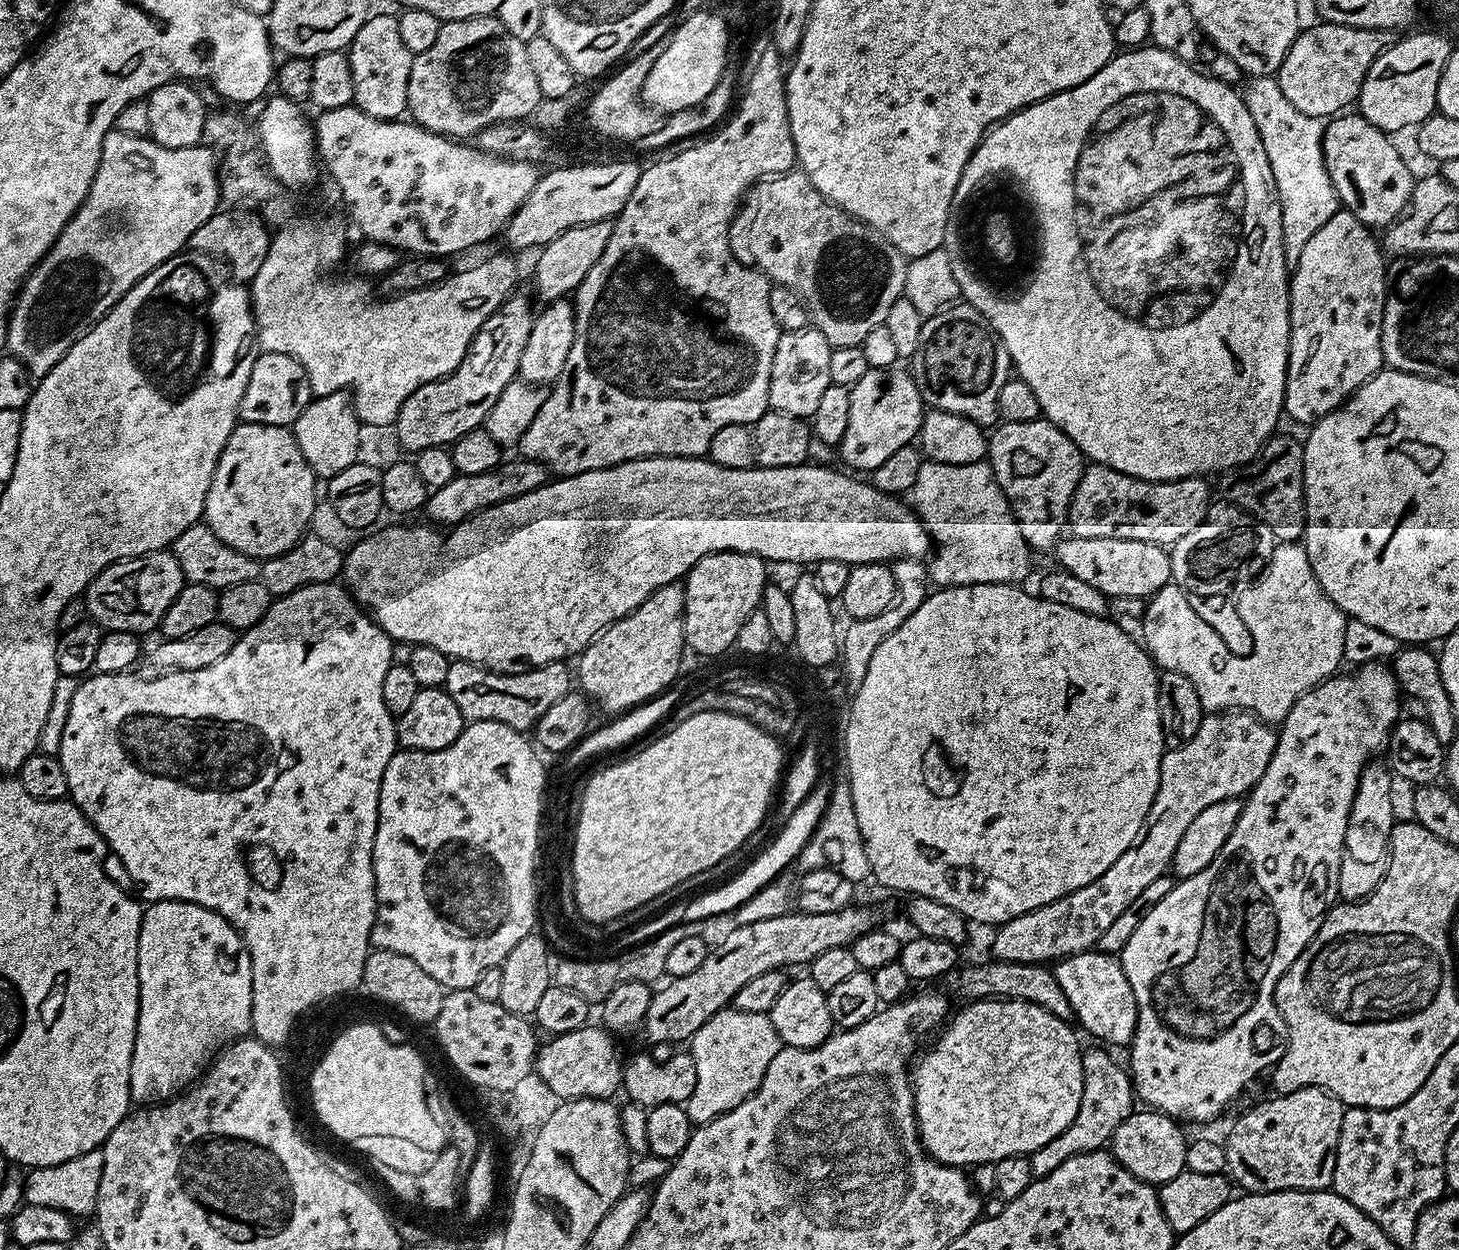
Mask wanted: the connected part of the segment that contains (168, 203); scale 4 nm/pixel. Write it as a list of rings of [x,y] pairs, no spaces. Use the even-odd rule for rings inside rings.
[[[115,130],[108,132],[102,142],[102,158],[98,162],[98,170],[90,182],[90,190],[80,209],[73,214],[70,222],[66,222],[62,234],[58,234],[58,238],[50,246],[48,253],[40,259],[40,263],[26,277],[20,286],[20,291],[15,293],[12,311],[8,314],[7,355],[22,362],[22,366],[26,366],[26,370],[30,370],[30,374],[34,378],[45,376],[47,372],[54,370],[54,366],[58,366],[58,362],[64,357],[66,350],[70,350],[70,346],[74,346],[74,342],[78,342],[78,338],[85,336],[120,301],[122,294],[126,294],[126,290],[130,290],[130,286],[137,284],[143,276],[150,274],[150,270],[154,270],[159,264],[169,260],[171,256],[185,251],[188,239],[194,234],[194,230],[198,230],[198,226],[202,226],[202,222],[210,219],[221,207],[221,204],[218,156],[211,147],[167,148],[161,144],[155,144],[148,136],[131,136]]]

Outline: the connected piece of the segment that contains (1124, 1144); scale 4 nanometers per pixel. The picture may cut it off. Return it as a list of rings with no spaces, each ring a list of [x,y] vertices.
[[[1155,1110],[1143,1111],[1133,1111],[1132,1116],[1126,1118],[1126,1122],[1122,1122],[1122,1126],[1118,1126],[1118,1130],[1114,1130],[1110,1141],[1110,1151],[1123,1168],[1130,1170],[1130,1174],[1134,1174],[1134,1178],[1153,1186],[1159,1186],[1170,1182],[1170,1178],[1178,1178],[1178,1174],[1185,1171],[1188,1140],[1186,1135],[1184,1136],[1183,1130],[1179,1128],[1180,1124],[1173,1117],[1165,1116],[1163,1112]]]

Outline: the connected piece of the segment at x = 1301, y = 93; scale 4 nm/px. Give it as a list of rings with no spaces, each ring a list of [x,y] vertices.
[[[1316,22],[1313,28],[1305,27],[1297,36],[1282,62],[1280,71],[1275,73],[1275,77],[1282,86],[1282,94],[1286,94],[1286,98],[1297,110],[1302,110],[1302,114],[1332,118],[1351,109],[1348,107],[1351,104],[1353,107],[1359,101],[1362,82],[1366,78],[1370,66],[1379,58],[1385,47],[1386,36],[1383,32]]]

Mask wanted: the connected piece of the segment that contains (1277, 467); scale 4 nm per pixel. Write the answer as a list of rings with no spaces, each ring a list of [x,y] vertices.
[[[1273,434],[1255,460],[1219,477],[1225,501],[1251,512],[1276,535],[1277,541],[1296,542],[1304,535],[1308,515],[1304,509],[1304,445],[1292,436]]]

